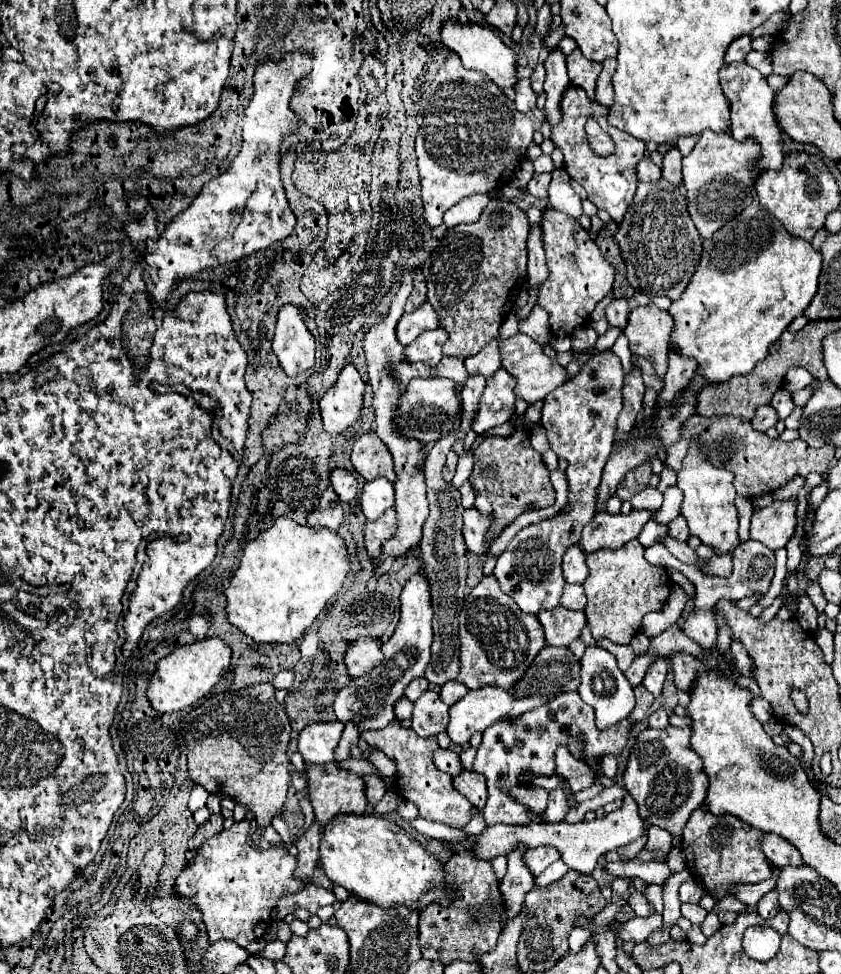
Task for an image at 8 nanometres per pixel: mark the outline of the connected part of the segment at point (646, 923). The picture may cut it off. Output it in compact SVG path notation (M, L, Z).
M654 913L650 917L634 917L622 925L610 925L608 929L620 937L622 941L634 941L634 943L640 943L648 937L650 931L662 927L662 915L660 913Z

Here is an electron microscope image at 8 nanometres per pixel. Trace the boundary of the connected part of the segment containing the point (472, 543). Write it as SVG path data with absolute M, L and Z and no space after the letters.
M466 509L464 511L464 541L470 553L484 555L488 551L490 541L486 539L488 529L492 527L492 515L482 515L478 509Z

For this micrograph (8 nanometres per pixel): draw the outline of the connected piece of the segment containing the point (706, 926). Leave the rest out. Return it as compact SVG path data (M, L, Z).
M708 913L706 919L704 919L704 923L702 923L704 935L706 935L706 937L712 937L720 927L722 927L722 925L720 925L720 921L718 921L718 915L716 915L716 913Z

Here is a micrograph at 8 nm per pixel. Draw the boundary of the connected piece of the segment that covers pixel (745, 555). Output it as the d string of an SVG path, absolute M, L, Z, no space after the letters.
M744 541L734 549L734 573L724 579L724 577L710 577L704 575L698 567L694 565L686 565L682 561L678 561L672 553L668 553L668 549L664 549L662 543L654 543L652 547L646 549L646 561L654 563L654 565L662 565L666 569L678 569L682 571L696 587L696 597L694 597L694 609L714 609L714 605L720 599L730 599L730 601L738 601L742 597L754 595L754 593L766 593L774 575L774 553L762 545L760 541Z

